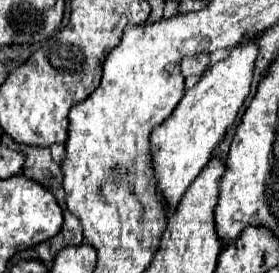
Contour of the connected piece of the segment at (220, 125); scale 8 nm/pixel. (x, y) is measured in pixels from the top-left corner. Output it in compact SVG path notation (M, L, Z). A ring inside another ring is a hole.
M248 38L242 44L234 46L226 60L212 64L202 74L198 84L186 90L184 98L178 102L170 118L152 132L150 142L152 142L152 158L156 162L154 164L156 182L170 210L176 208L182 194L210 162L216 146L224 140L226 130L234 124L236 114L250 92L256 54L258 46L254 38Z

